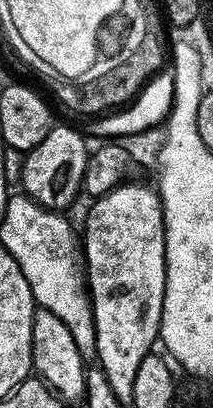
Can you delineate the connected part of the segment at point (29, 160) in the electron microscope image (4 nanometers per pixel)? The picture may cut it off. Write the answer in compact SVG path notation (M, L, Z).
M61 122L50 130L47 138L39 142L30 152L24 153L23 174L21 175L20 187L24 195L39 202L44 208L54 210L69 210L73 199L82 195L81 183L87 170L89 161L90 145L85 145L86 137L76 127Z

